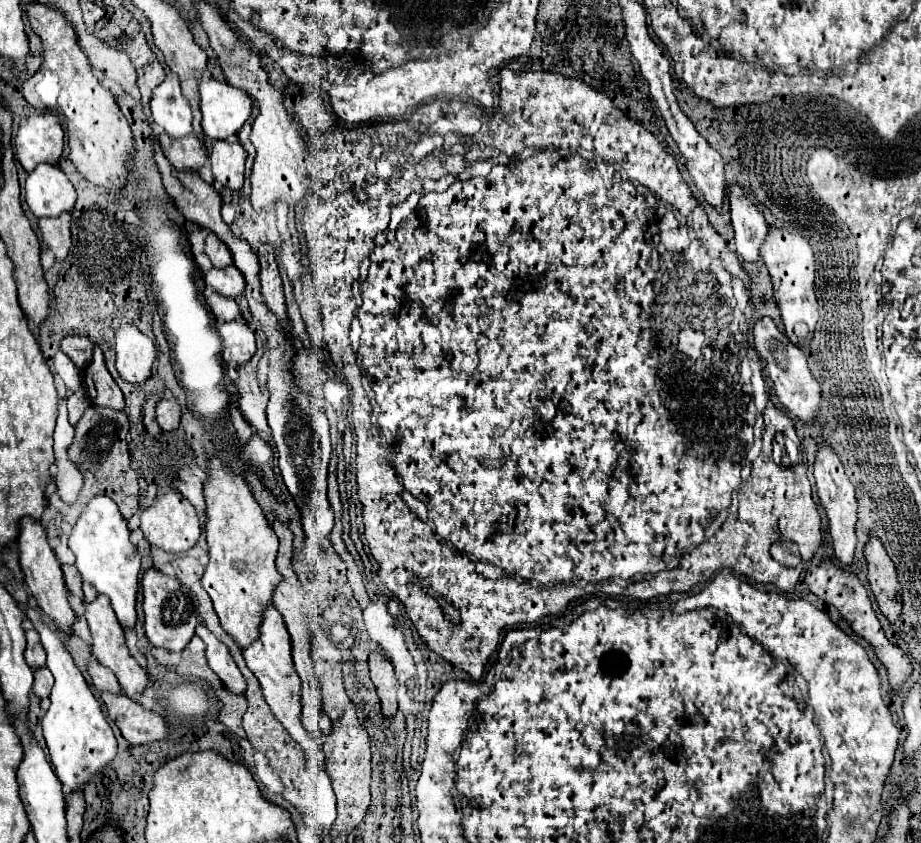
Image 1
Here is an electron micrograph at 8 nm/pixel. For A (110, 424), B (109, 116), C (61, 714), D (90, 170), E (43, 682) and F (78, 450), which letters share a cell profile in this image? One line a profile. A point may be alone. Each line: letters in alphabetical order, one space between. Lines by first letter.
A F
B D
C
E

